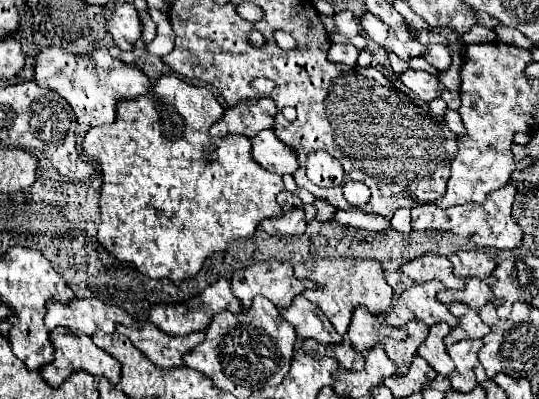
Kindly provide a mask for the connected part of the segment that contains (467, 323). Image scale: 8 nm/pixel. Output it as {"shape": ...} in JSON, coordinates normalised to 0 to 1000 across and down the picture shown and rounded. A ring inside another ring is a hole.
{"shape":[[[837,759],[833,779],[852,799],[852,815],[837,825],[837,835],[826,845],[826,865],[837,870],[859,850],[892,850],[907,835],[907,820],[892,805],[889,784],[874,769],[863,769],[859,759]]]}

